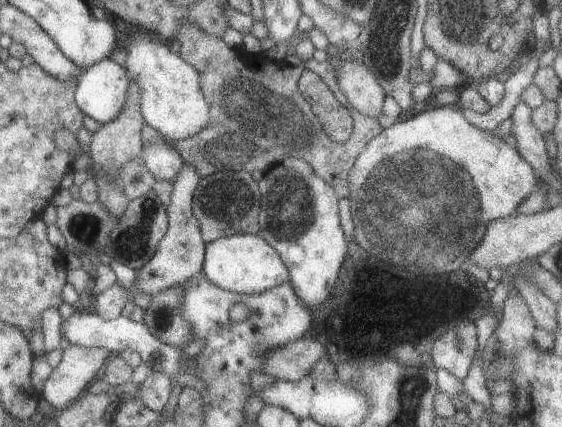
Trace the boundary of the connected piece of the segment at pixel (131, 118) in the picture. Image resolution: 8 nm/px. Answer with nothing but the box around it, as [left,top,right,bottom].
[89,81,144,218]

